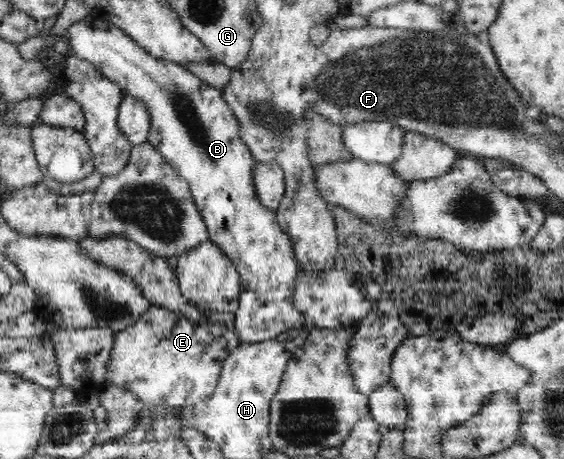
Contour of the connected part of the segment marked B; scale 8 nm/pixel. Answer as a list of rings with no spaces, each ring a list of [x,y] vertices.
[[[87,16],[72,24],[65,34],[72,55],[92,63],[108,80],[119,84],[124,95],[143,100],[151,116],[149,143],[158,149],[172,168],[188,181],[196,206],[206,223],[209,238],[232,260],[240,277],[239,305],[235,312],[234,332],[241,345],[276,339],[279,335],[302,329],[304,315],[293,303],[299,269],[290,237],[278,224],[277,213],[266,208],[258,198],[253,181],[253,166],[260,163],[240,139],[240,124],[225,102],[221,90],[204,86],[181,63],[162,60],[146,52],[131,36],[111,22]]]

